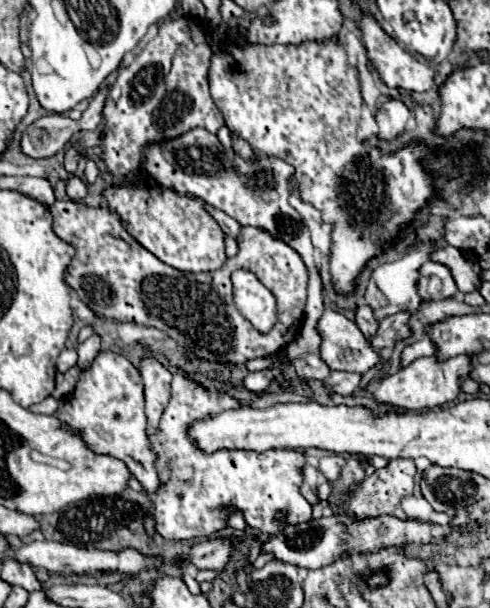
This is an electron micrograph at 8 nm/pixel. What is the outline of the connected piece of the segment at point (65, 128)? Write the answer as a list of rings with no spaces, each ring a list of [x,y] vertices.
[[[107,88],[99,90],[81,120],[71,120],[67,114],[47,114],[35,120],[21,136],[21,152],[31,158],[49,158],[65,148],[73,134],[81,130],[95,130],[101,124],[105,96]]]

